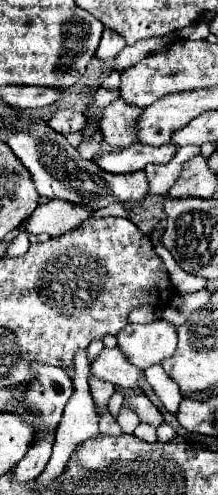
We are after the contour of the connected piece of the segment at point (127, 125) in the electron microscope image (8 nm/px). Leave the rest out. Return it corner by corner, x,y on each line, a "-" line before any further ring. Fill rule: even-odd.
121,99
113,101
101,119
101,133
103,139
113,147
113,149
125,149
137,143
137,133
135,133
135,123
141,117
143,109
123,103

